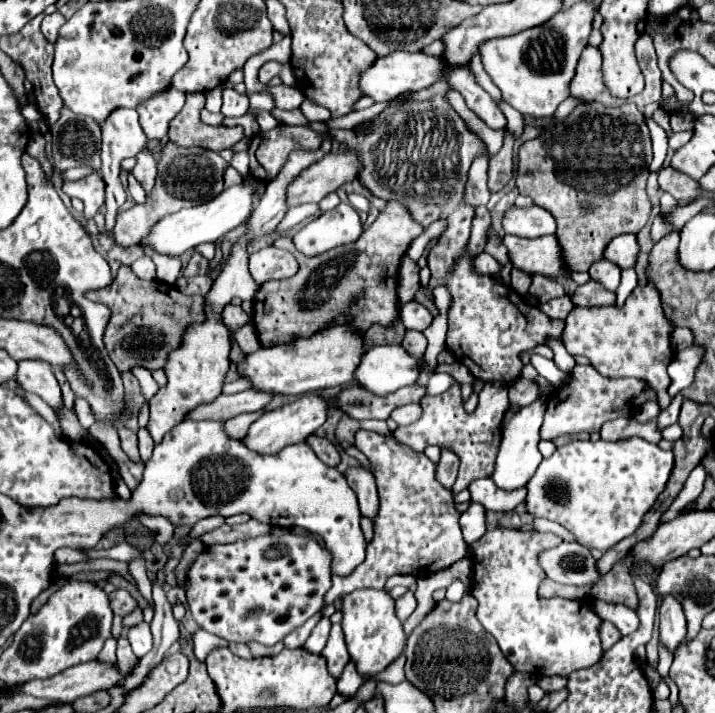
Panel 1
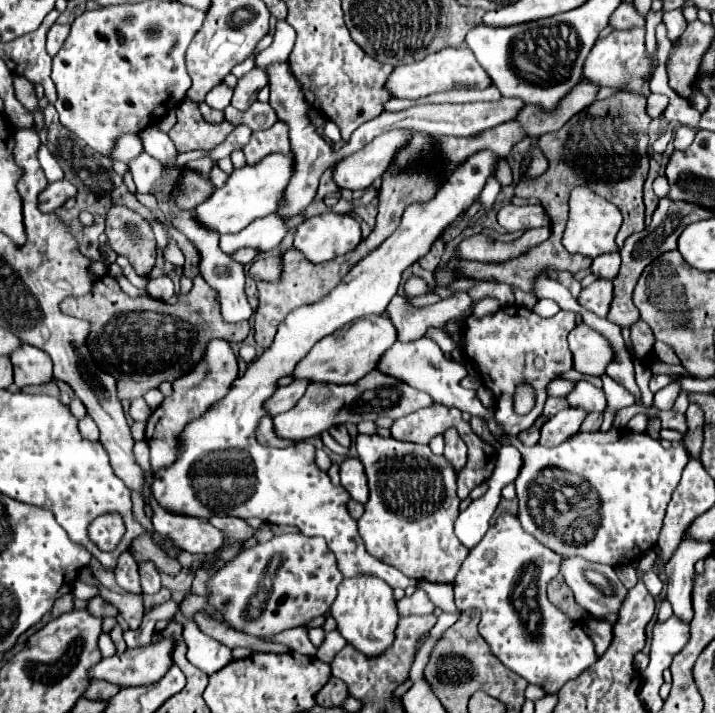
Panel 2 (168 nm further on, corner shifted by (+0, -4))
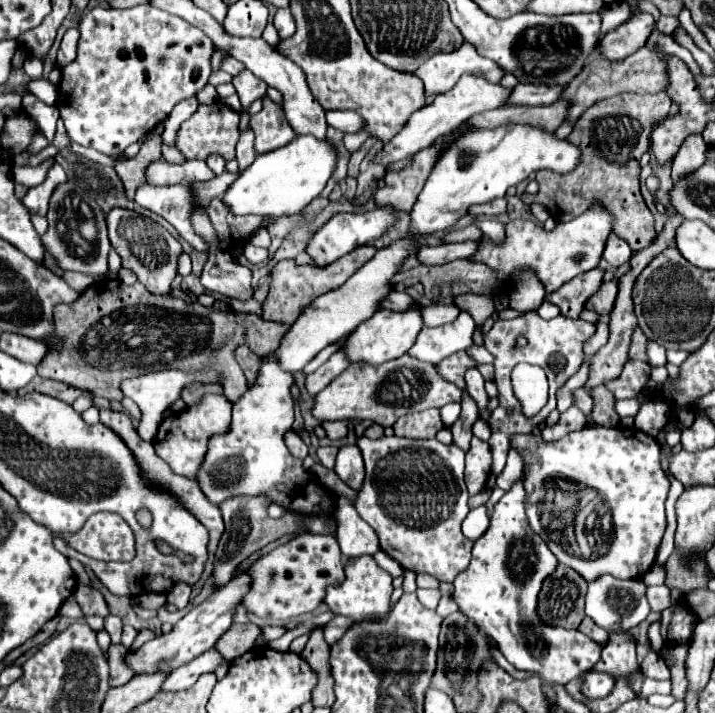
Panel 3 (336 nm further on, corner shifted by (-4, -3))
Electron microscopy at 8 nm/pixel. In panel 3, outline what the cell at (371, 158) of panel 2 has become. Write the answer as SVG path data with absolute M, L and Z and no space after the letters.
M463 75L459 79L459 83L447 91L447 93L441 93L437 95L427 107L425 111L417 111L417 115L413 115L413 119L409 119L409 123L405 125L405 131L397 133L389 147L383 145L383 149L377 153L375 161L379 161L381 165L389 165L389 163L397 163L401 159L407 159L409 155L415 155L417 151L429 147L435 143L435 139L447 135L449 131L455 131L455 127L463 125L467 119L471 119L473 115L477 113L483 113L483 111L489 111L489 109L499 109L503 107L509 97L511 97L511 91L513 89L507 89L507 87L501 87L501 83L489 83L485 77L477 77L477 75Z

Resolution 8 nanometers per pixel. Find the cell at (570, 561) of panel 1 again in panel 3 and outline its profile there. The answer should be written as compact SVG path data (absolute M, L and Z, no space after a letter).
M603 575L601 579L589 583L589 591L587 591L587 605L585 605L585 613L605 631L631 631L633 627L637 627L641 621L645 621L645 617L649 615L649 603L645 597L647 585L643 579L629 579L629 581L621 581L615 579L611 575Z

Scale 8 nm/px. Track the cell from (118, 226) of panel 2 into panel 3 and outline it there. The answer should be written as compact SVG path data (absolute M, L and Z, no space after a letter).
M113 209L107 215L109 239L117 255L123 259L123 267L137 275L137 281L153 295L167 295L171 281L177 275L177 259L183 253L177 239L163 239L163 227L151 219L137 219L135 211Z

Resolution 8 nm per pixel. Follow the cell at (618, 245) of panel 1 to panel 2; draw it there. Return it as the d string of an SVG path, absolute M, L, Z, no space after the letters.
M577 186L571 192L569 208L571 208L569 222L567 222L565 234L563 234L563 246L569 252L579 252L579 254L585 254L589 258L609 254L609 252L619 252L615 236L617 236L617 230L621 226L621 212L617 210L617 206L613 206L611 202L607 202L605 198L595 194L591 188Z

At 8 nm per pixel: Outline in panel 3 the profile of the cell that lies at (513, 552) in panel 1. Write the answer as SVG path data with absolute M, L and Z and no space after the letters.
M525 473L495 505L495 509L491 513L489 529L473 543L471 565L461 575L457 575L457 579L453 583L455 585L453 599L465 615L469 615L479 627L483 627L483 631L497 643L499 651L507 657L507 661L515 669L537 671L543 681L553 681L553 683L559 683L559 685L567 685L581 671L587 671L597 663L597 659L601 657L601 645L595 643L593 639L581 635L581 631L567 631L567 629L561 629L561 627L547 627L537 619L537 613L535 613L537 595L539 595L543 579L553 573L553 567L557 567L557 559L549 551L549 547L543 543L543 539L531 529L531 525L527 521L523 479L525 479Z

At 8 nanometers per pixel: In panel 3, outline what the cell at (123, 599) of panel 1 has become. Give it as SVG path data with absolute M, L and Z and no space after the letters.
M77 585L73 589L73 597L75 597L75 601L79 603L79 607L83 609L85 615L99 615L99 617L109 615L107 603L97 589L93 589L89 585Z

